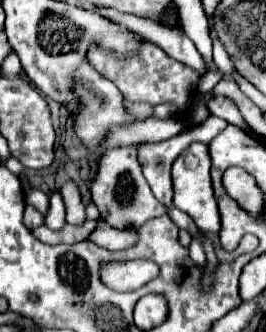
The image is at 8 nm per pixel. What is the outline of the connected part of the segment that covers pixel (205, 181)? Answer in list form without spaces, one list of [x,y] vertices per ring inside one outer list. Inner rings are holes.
[[[193,143],[189,145],[173,163],[173,189],[175,189],[175,197],[173,197],[173,205],[181,211],[185,211],[195,225],[199,227],[199,231],[207,231],[207,233],[219,233],[221,229],[221,217],[219,217],[219,209],[217,209],[217,201],[213,195],[213,187],[211,187],[211,159],[209,159],[209,151],[207,145],[203,143]]]

